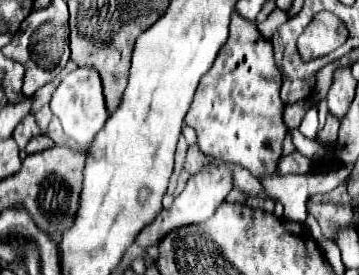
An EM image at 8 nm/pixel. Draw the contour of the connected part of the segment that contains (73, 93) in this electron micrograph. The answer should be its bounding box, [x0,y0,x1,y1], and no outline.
[50,67,108,151]

